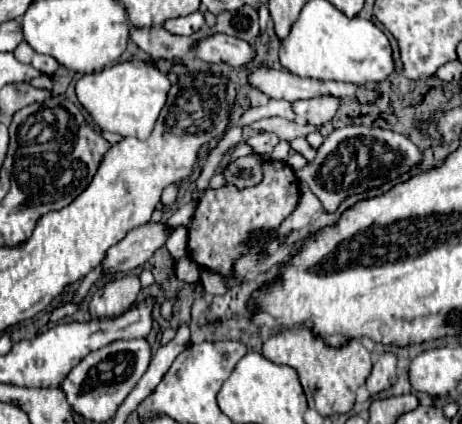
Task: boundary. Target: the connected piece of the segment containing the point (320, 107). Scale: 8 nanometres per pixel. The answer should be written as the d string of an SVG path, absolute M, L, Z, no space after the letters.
M314 97L314 99L292 103L292 111L296 113L296 117L306 119L314 127L328 123L338 111L338 107L340 107L340 99L336 97Z

